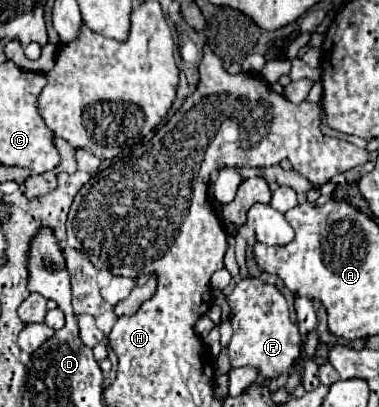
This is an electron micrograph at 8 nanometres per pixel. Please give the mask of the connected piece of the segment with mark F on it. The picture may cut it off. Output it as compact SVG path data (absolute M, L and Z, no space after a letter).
M244 277L228 301L232 309L230 323L234 329L232 341L228 345L232 369L252 365L266 381L272 381L280 373L288 371L300 355L300 333L298 325L290 321L284 295L274 285L262 283L258 277Z

